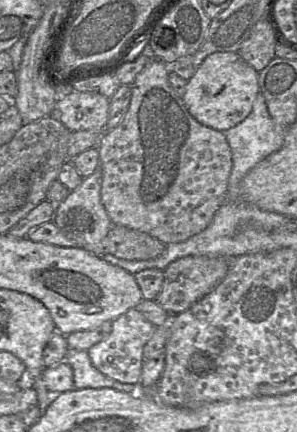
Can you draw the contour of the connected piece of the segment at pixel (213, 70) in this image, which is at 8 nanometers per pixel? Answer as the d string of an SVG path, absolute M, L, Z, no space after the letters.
M215 52L207 56L198 67L195 75L187 81L182 97L189 113L204 126L225 132L242 122L252 111L254 101L260 92L258 74L238 52Z

